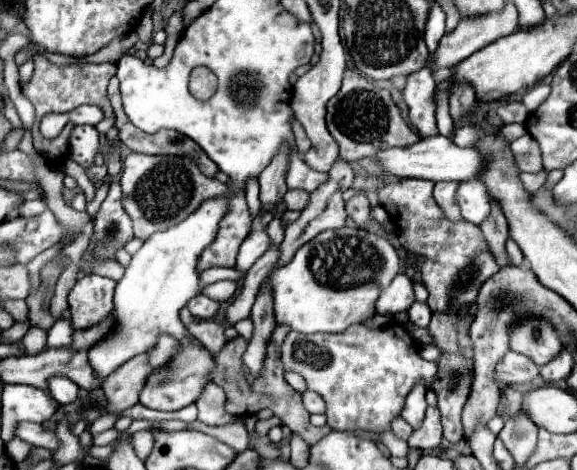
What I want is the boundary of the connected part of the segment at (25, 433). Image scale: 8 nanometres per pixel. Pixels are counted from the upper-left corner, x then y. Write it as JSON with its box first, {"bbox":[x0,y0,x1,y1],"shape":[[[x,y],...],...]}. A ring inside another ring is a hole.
{"bbox":[16,423,60,451],"shape":[[[22,423],[22,425],[18,425],[16,435],[20,439],[28,441],[34,447],[44,447],[44,449],[50,449],[50,451],[56,451],[60,447],[60,439],[56,437],[56,433],[44,429],[38,423]]]}

